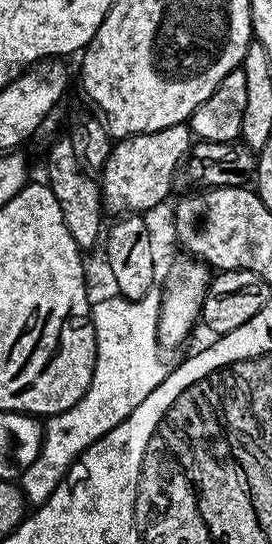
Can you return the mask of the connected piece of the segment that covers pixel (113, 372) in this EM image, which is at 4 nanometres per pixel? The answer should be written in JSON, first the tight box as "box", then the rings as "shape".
{"box":[21,292,168,507],"shape":[[[154,292],[136,300],[113,297],[102,298],[99,302],[97,299],[90,312],[90,320],[94,323],[96,360],[88,392],[84,392],[72,408],[45,419],[40,452],[21,476],[22,494],[31,507],[43,506],[78,457],[96,440],[112,432],[112,428],[123,422],[148,392],[166,379],[168,365],[162,359],[164,351],[158,344],[161,297]]]}

